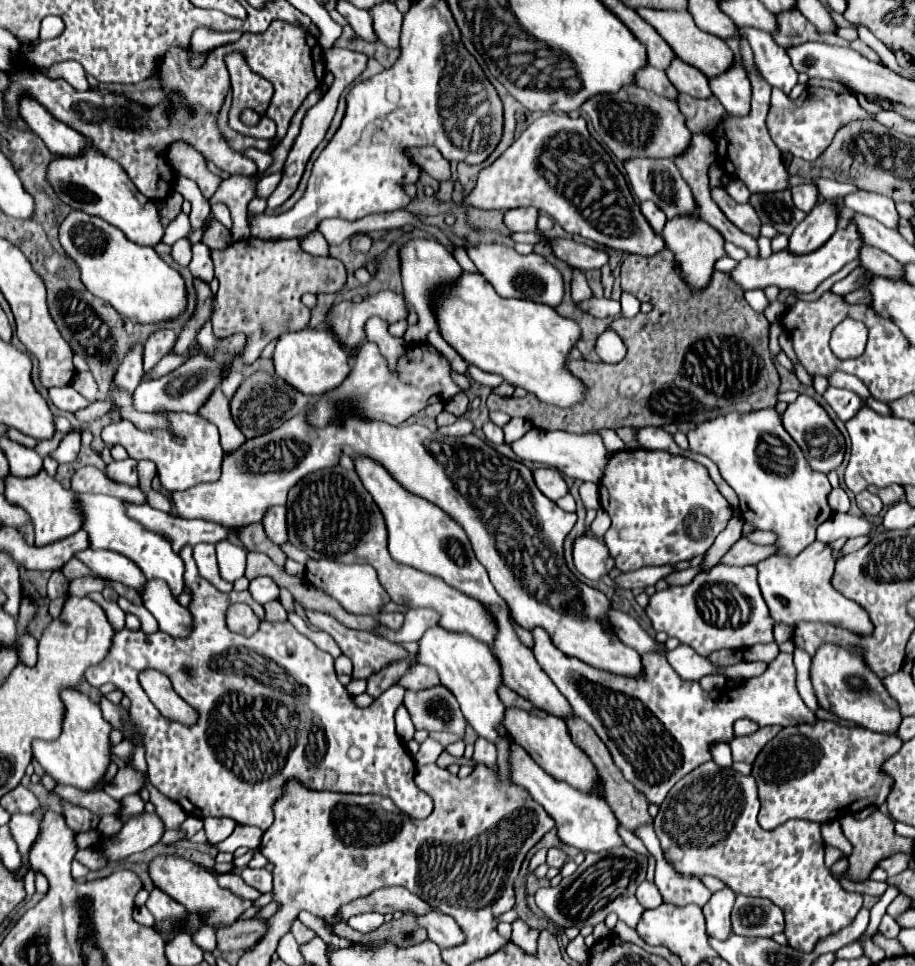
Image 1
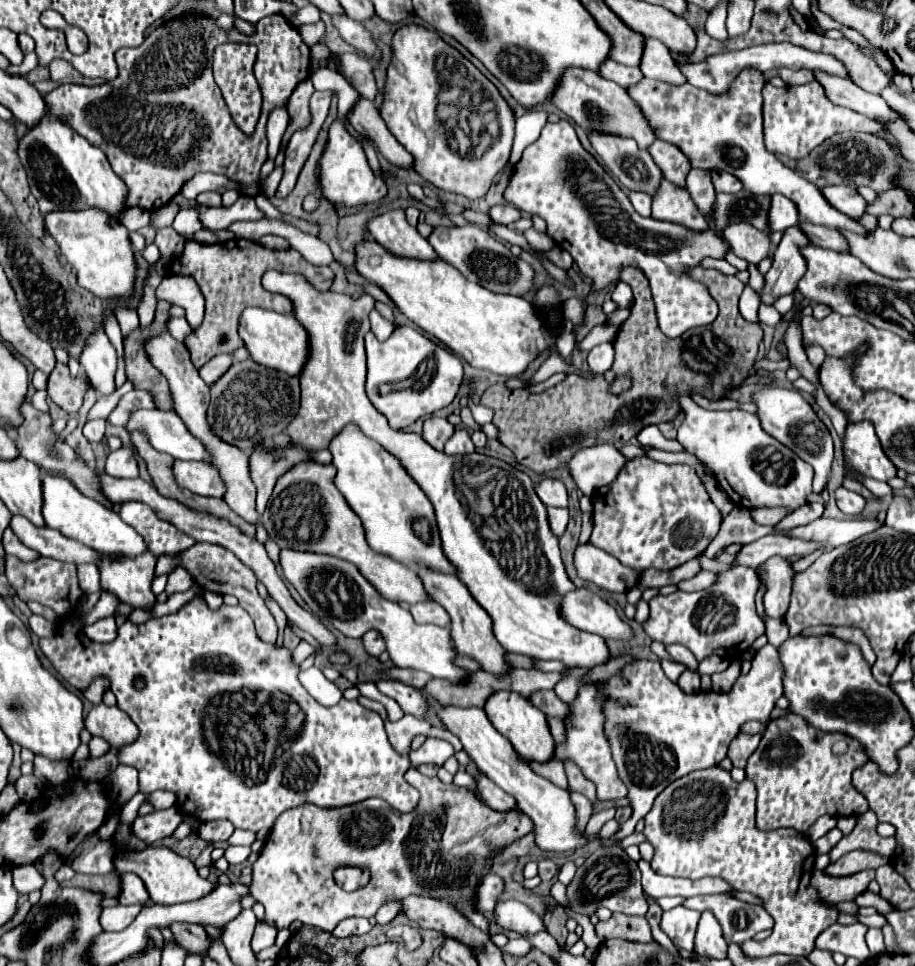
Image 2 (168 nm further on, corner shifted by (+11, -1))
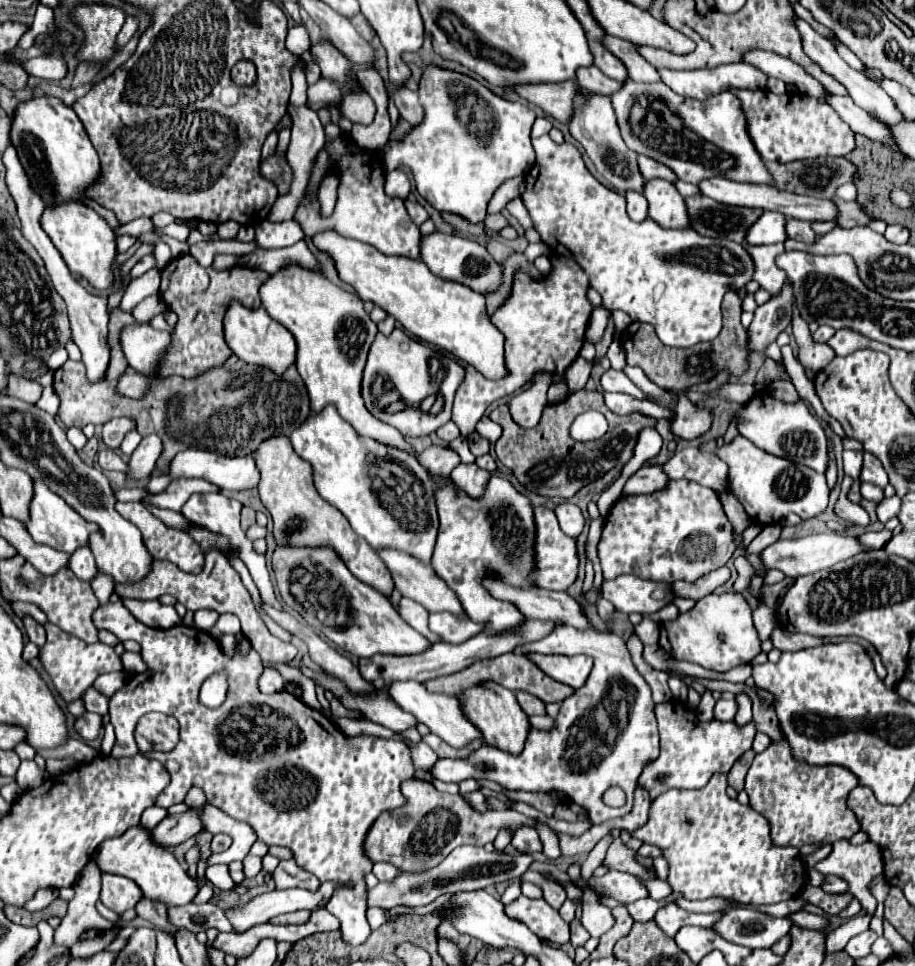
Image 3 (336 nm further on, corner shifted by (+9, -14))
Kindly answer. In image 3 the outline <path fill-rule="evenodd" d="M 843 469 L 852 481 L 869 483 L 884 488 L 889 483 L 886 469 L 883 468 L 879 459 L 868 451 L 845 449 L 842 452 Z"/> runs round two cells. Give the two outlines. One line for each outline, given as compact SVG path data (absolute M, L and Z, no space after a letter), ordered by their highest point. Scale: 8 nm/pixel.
M845 449L842 452L843 469L852 481L859 481L859 472L863 466L863 452L858 450Z
M868 451L863 452L863 466L859 472L860 483L869 483L884 488L889 483L886 469L883 468L879 459Z

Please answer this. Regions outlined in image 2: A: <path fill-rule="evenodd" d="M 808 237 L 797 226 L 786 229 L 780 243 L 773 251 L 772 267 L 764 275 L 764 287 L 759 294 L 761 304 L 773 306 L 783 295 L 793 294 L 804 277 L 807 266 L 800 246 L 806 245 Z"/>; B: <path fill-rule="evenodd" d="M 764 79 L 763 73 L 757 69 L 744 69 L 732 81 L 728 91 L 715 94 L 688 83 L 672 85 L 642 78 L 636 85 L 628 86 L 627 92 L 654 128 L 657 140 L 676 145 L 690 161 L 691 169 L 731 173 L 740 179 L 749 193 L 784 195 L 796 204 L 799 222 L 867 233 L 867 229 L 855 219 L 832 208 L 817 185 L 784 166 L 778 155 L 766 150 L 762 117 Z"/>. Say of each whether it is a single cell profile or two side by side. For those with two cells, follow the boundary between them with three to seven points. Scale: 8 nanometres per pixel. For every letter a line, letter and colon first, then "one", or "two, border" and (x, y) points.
A: one
B: one

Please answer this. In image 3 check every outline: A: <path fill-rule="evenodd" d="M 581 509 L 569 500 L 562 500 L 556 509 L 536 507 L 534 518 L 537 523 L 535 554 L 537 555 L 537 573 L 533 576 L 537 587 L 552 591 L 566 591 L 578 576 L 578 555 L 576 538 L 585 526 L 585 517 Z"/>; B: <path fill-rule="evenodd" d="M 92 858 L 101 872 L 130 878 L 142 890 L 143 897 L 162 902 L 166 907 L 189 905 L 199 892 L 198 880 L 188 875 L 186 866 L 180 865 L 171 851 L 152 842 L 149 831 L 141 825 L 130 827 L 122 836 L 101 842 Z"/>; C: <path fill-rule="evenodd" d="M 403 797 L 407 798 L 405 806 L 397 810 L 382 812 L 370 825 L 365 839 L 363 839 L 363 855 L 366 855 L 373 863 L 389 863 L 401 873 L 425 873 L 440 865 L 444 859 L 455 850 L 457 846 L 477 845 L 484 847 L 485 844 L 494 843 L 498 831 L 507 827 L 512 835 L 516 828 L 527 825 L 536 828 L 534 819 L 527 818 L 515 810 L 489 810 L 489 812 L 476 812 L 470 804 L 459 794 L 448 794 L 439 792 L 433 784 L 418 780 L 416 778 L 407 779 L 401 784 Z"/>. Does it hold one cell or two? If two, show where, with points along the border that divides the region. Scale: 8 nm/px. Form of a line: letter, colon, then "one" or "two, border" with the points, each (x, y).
A: two, border (553, 511), (559, 527), (575, 539)
B: one
C: one

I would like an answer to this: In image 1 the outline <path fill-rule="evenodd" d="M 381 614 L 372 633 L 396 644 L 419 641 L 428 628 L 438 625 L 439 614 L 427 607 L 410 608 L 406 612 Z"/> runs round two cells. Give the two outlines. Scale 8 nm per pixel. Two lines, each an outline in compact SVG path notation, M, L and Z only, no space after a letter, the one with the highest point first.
M427 607L410 608L406 613L402 627L398 630L377 622L372 633L393 643L405 644L419 641L428 628L438 625L439 614Z
M391 612L391 614L381 614L381 616L379 616L379 623L393 630L398 630L398 628L402 627L403 621L403 612Z

